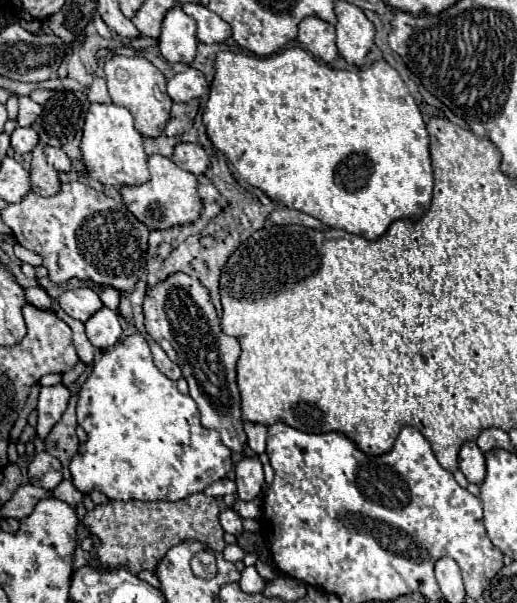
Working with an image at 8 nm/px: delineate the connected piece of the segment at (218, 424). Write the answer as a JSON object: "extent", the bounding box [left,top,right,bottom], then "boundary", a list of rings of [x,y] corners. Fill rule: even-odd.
{"extent":[143,272,247,452],"boundary":[[[175,272],[147,290],[143,314],[147,334],[177,366],[181,366],[183,378],[189,382],[189,394],[197,402],[201,424],[205,428],[217,430],[229,450],[243,452],[247,436],[241,424],[241,400],[237,388],[237,360],[241,346],[235,336],[227,336],[221,330],[209,290],[197,278]]]}

